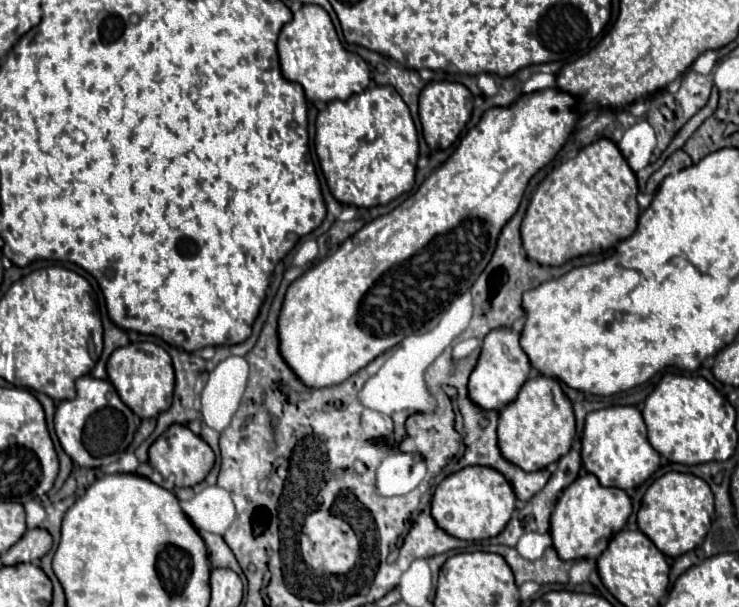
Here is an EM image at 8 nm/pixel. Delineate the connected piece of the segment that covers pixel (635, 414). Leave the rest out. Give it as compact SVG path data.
M612 406L590 412L582 434L582 466L594 474L602 486L620 490L636 488L646 482L658 468L660 454L646 438L646 424L636 406Z

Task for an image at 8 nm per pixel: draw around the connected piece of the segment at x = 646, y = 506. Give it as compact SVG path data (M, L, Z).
M668 472L654 480L642 498L642 506L638 510L638 526L640 530L652 538L654 546L670 558L678 558L704 542L704 536L710 530L714 516L714 496L710 486L692 474Z

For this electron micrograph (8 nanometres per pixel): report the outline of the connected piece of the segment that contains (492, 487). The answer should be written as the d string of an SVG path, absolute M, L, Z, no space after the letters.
M468 466L440 482L432 496L436 526L460 540L484 540L500 534L516 510L516 494L508 480L486 466Z

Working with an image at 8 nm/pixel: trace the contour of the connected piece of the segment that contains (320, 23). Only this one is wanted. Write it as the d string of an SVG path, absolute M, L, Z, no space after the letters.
M304 4L294 12L292 22L288 22L278 36L278 54L282 76L290 82L298 82L312 102L344 100L364 92L370 84L368 64L340 44L328 12L316 4Z

